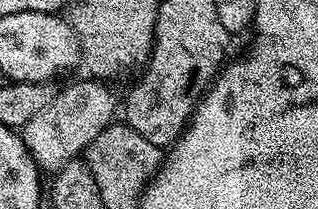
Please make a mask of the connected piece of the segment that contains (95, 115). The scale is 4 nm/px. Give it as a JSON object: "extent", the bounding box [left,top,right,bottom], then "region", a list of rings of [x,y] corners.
{"extent":[21,79,116,174],"region":[[[86,79],[87,81],[75,81],[72,85],[67,85],[63,90],[56,92],[52,96],[48,105],[43,107],[40,112],[29,123],[21,129],[21,136],[25,147],[31,153],[31,157],[38,163],[40,170],[49,171],[48,174],[58,173],[59,168],[65,163],[76,160],[84,151],[105,131],[107,126],[116,120],[115,117],[115,97],[111,94],[112,86],[98,79]]]}

